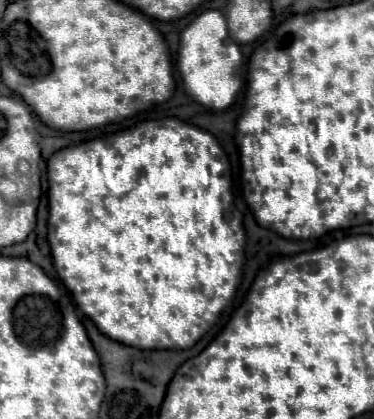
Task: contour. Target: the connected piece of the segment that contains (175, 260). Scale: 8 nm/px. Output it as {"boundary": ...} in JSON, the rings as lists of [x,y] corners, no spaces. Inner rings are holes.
{"boundary":[[[177,118],[145,120],[143,124],[135,124],[133,128],[127,128],[103,138],[87,140],[77,146],[63,148],[49,158],[47,168],[65,168],[65,188],[49,188],[48,242],[51,244],[51,254],[55,256],[53,260],[55,270],[63,280],[63,284],[67,286],[67,290],[73,294],[75,302],[79,304],[79,310],[87,314],[91,320],[95,320],[97,328],[105,336],[141,350],[151,350],[151,348],[183,350],[183,348],[191,348],[201,336],[207,334],[211,326],[218,324],[220,314],[232,305],[229,302],[232,302],[235,296],[237,280],[241,276],[241,266],[243,266],[245,236],[243,236],[243,222],[239,218],[241,214],[237,212],[233,204],[233,194],[231,194],[231,166],[221,146],[209,132],[197,126],[185,124]]]}

